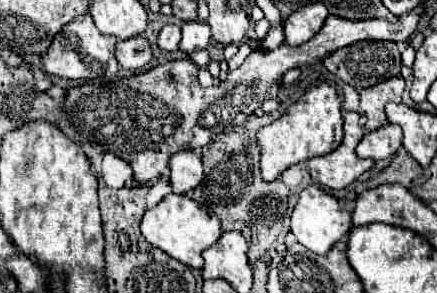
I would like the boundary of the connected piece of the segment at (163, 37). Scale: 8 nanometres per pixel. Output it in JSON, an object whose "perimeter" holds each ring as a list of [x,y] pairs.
{"perimeter":[[[176,24],[164,26],[158,34],[158,48],[168,50],[168,52],[176,52],[178,44],[180,44],[180,26],[176,26]]]}

